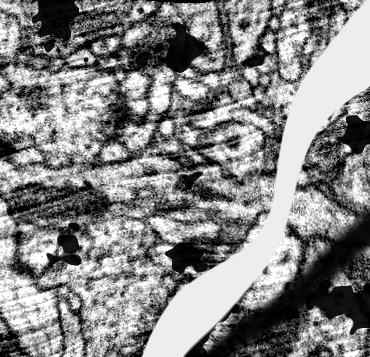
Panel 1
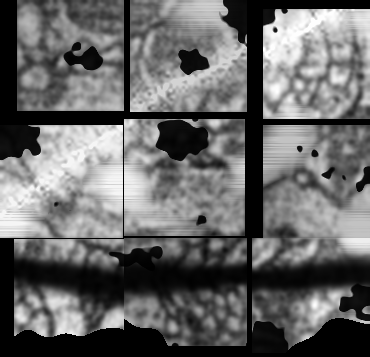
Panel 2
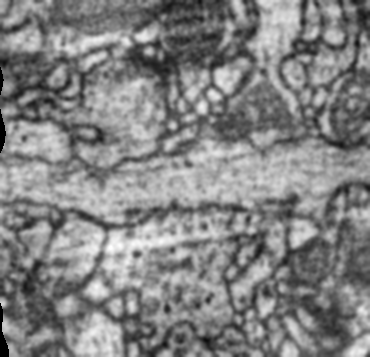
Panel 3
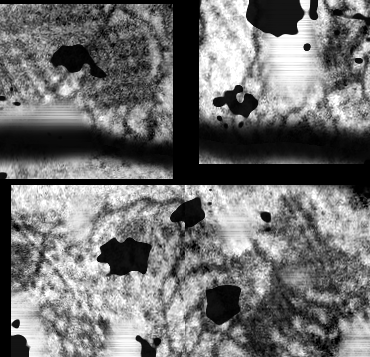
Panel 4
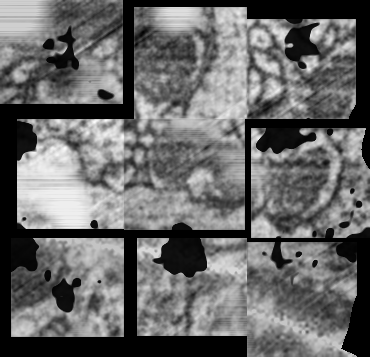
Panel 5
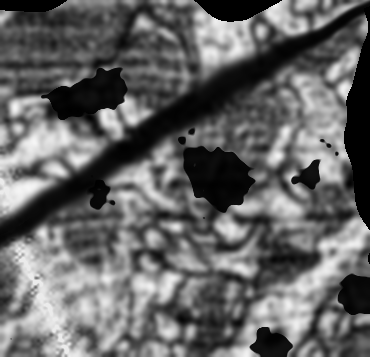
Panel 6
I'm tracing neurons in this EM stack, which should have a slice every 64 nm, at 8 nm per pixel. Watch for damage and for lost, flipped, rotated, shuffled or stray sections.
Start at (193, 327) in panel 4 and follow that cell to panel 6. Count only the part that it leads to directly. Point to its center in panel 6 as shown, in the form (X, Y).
(168, 326)

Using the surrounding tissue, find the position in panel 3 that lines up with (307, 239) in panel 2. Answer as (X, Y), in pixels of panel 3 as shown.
(333, 183)

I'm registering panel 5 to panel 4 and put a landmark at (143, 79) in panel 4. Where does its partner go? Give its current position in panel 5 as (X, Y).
(185, 83)

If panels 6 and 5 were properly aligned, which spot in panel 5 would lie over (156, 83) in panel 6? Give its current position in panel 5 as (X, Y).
(170, 72)

